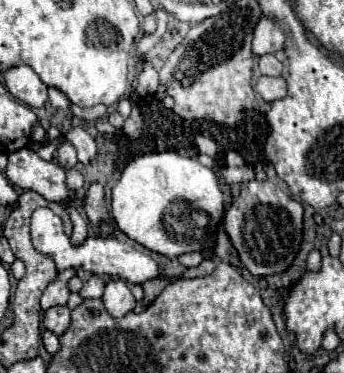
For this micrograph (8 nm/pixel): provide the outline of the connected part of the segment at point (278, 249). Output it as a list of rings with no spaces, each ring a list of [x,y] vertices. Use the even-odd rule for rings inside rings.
[[[251,180],[243,184],[241,194],[225,212],[223,226],[243,266],[253,276],[273,276],[285,272],[299,252],[303,240],[303,206],[271,180]]]

